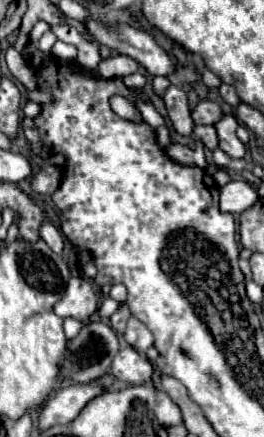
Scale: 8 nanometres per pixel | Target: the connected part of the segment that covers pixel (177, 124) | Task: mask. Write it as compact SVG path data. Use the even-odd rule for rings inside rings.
M171 85L171 87L165 91L163 101L165 101L165 107L167 107L167 115L169 115L169 119L171 119L173 131L179 133L179 135L183 135L183 137L191 135L195 123L193 123L193 119L191 119L187 95L185 95L181 89L177 89L177 87Z

